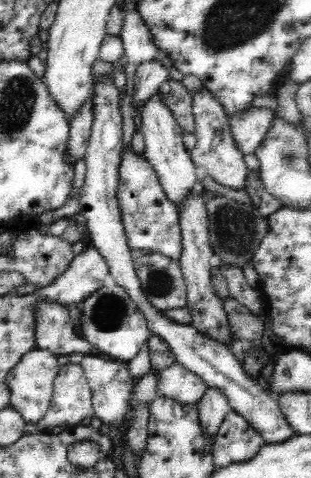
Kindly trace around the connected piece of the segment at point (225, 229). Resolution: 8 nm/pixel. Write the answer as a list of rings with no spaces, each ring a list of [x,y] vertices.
[[[198,187],[206,204],[207,230],[210,236],[213,254],[221,259],[221,264],[241,267],[251,263],[264,236],[270,231],[268,217],[261,215],[258,207],[252,203],[241,203],[224,195],[208,193],[204,187]]]

